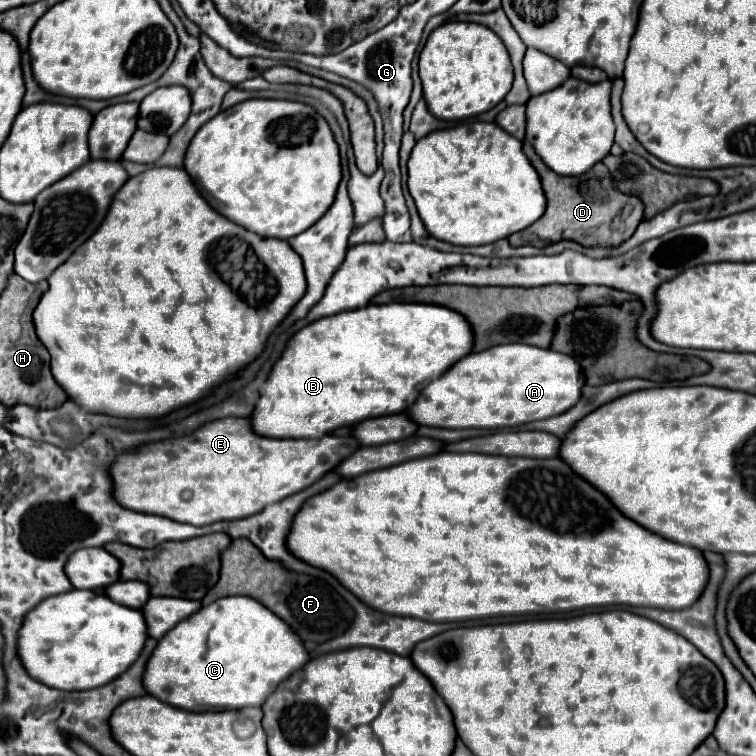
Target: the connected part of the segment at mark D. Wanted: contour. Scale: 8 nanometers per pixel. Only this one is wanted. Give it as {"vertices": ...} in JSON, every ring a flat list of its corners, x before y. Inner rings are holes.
{"vertices":[[527,140,523,142,523,152,529,158,529,162,533,164,533,168,537,170,537,174,541,176,547,206,543,216,535,224,527,226,523,232,509,236,511,246,525,246,525,244,545,246,545,244,559,242,565,238,575,240,583,246,595,246,595,244,619,246,621,242,631,238,631,234,643,220,643,202,637,196,627,196,627,194,619,192,613,186,611,174,603,162,595,164,583,176,569,178,569,176,559,176,559,174,551,172,551,168,547,168,547,164,543,164,541,156,531,148,531,144,527,144]]}

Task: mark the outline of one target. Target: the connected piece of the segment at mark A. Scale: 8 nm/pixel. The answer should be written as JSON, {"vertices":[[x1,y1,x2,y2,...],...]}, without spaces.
{"vertices":[[499,344,463,356,443,376,431,380,407,416,419,426,433,428,509,428,567,412,577,404,583,384,585,376,571,356,529,344]]}

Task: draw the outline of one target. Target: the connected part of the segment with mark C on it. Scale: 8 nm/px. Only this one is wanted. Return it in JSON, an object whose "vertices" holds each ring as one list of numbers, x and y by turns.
{"vertices":[[225,596,209,606,201,606,195,616,189,616,183,620,183,624,177,624,171,632,167,632,167,636,163,636,163,640,157,642,147,660,143,684,147,684,147,694,181,710,239,710,245,706,261,706,265,698,279,686,279,682,289,678,307,662,309,654,301,638,291,632,291,628,279,620,279,616,247,596]]}

